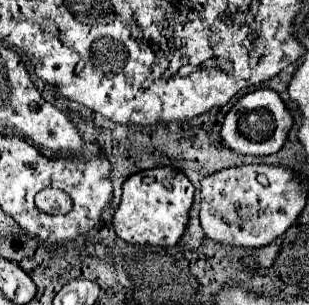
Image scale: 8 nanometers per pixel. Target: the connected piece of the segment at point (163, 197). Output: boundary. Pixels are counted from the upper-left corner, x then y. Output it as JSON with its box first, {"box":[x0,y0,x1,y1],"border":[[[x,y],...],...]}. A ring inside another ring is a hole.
{"box":[112,167,194,247],"border":[[[156,167],[150,171],[136,173],[124,181],[122,201],[114,213],[112,225],[120,239],[126,243],[174,247],[186,231],[188,211],[194,201],[194,185],[188,177],[172,167]],[[142,177],[154,177],[152,183],[142,183]]]}

